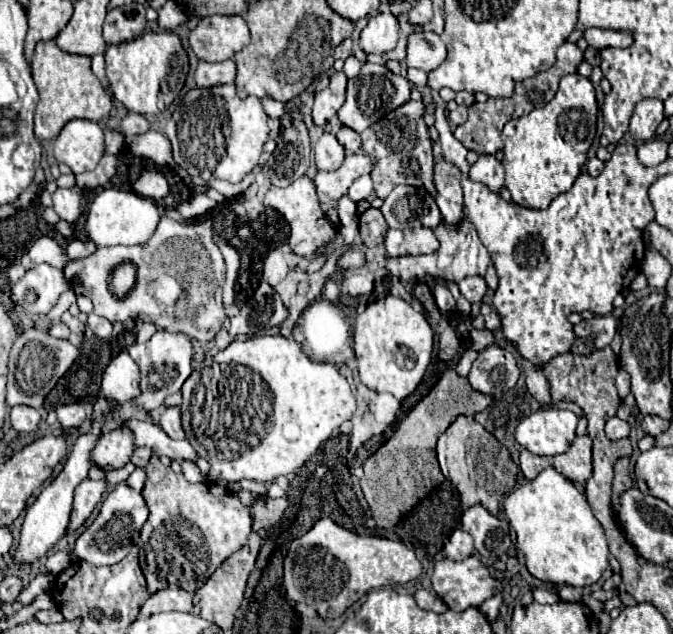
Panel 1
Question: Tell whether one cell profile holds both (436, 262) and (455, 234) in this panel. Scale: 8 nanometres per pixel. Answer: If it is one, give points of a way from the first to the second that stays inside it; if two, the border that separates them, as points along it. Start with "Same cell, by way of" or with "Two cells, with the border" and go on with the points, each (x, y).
Same cell, by way of (446, 248)

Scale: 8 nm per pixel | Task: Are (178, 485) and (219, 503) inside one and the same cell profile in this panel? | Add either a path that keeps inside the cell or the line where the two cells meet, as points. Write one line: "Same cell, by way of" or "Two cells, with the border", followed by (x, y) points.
Same cell, by way of (199, 497)

